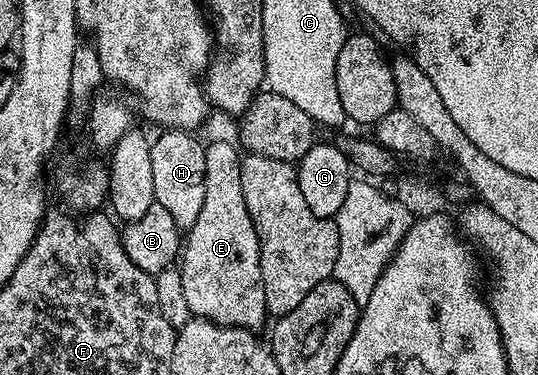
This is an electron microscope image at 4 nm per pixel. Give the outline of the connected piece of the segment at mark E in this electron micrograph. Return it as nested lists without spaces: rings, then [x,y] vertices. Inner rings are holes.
[[[215,141],[205,148],[205,203],[197,223],[186,230],[185,244],[181,249],[181,283],[185,286],[185,299],[189,303],[192,318],[204,317],[218,325],[237,325],[241,329],[259,331],[269,321],[265,303],[265,287],[261,279],[261,259],[259,258],[259,240],[249,219],[245,207],[245,195],[241,195],[241,149],[238,144],[227,141]]]

